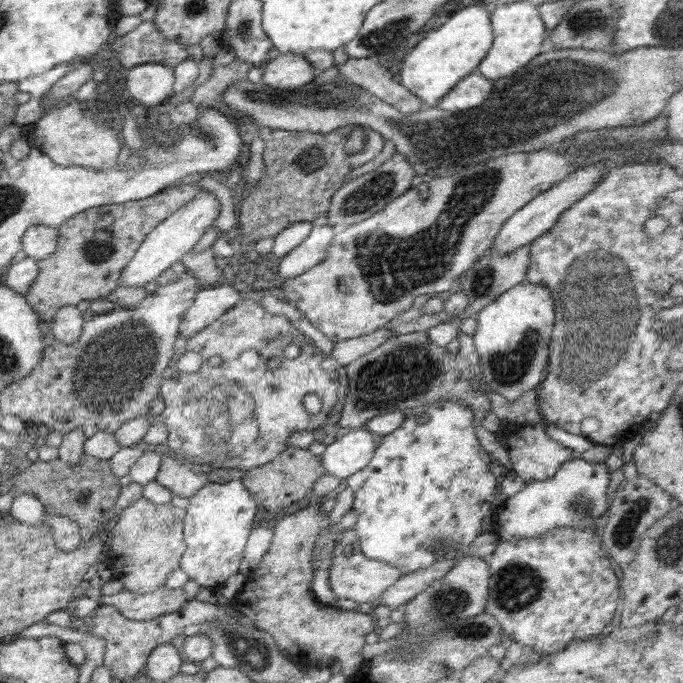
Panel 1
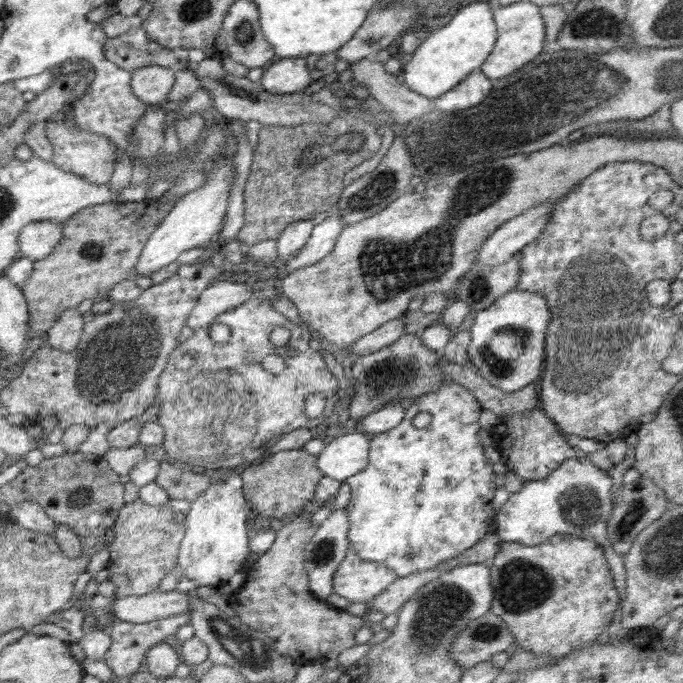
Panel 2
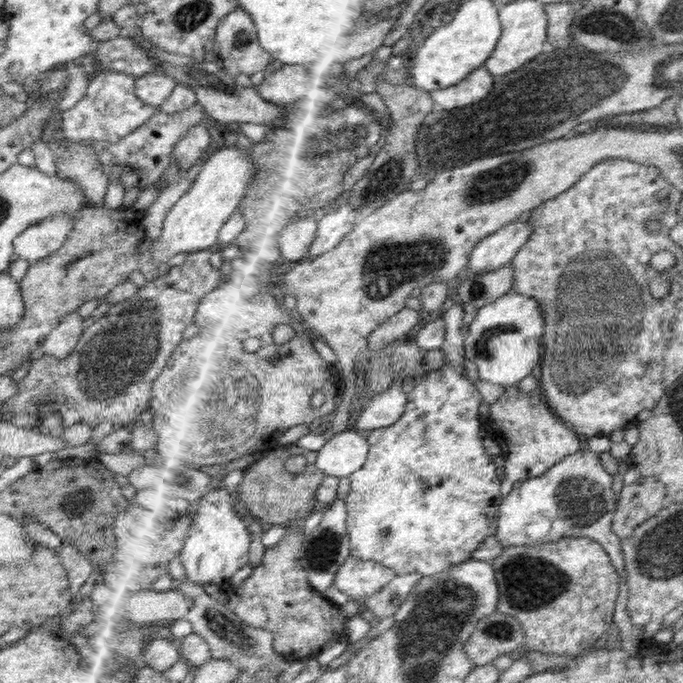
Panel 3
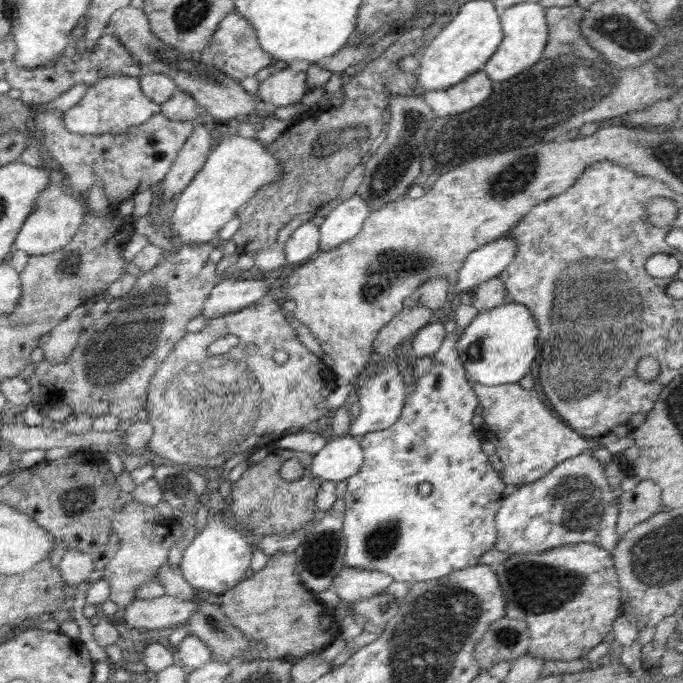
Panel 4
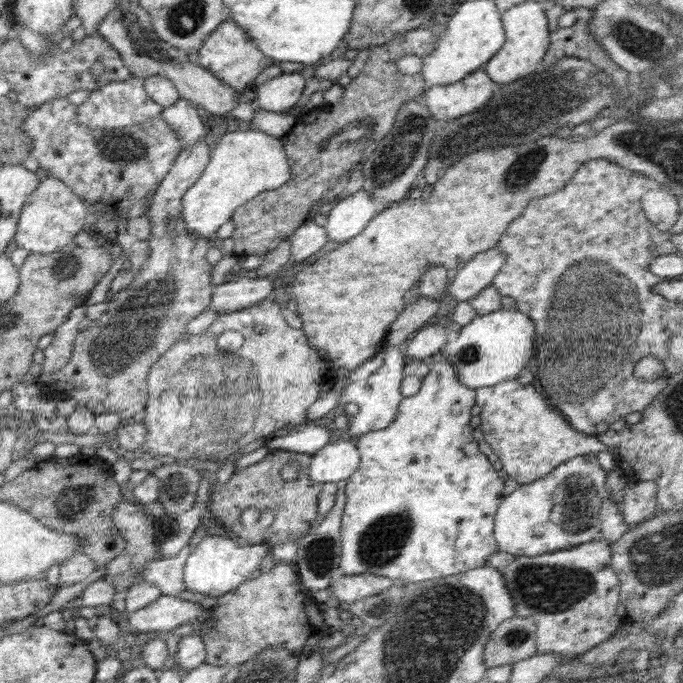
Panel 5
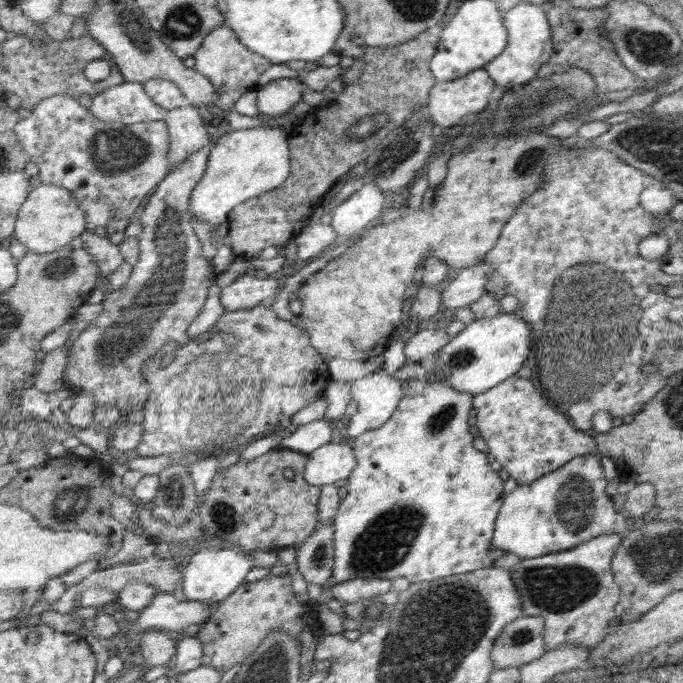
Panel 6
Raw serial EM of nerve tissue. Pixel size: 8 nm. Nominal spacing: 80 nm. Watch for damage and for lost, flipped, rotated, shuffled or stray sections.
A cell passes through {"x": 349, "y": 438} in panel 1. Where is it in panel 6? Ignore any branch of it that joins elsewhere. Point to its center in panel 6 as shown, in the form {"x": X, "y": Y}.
{"x": 334, "y": 463}

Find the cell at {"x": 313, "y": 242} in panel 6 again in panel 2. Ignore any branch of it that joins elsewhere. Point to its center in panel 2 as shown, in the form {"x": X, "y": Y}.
{"x": 289, "y": 245}

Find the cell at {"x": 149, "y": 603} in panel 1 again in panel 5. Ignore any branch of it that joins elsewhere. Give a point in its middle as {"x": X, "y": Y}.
{"x": 168, "y": 613}

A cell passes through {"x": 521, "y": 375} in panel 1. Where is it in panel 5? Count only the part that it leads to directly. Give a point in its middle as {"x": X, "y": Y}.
{"x": 497, "y": 348}

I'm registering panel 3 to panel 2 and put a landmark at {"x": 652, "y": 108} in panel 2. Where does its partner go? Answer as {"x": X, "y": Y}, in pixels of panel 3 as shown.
{"x": 653, "y": 104}

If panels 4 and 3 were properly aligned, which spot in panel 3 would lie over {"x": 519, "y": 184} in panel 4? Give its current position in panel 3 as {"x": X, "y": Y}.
{"x": 520, "y": 180}

